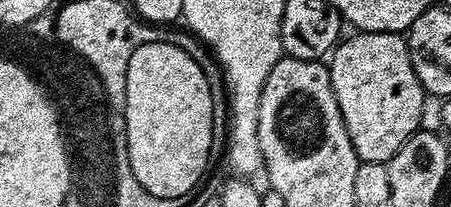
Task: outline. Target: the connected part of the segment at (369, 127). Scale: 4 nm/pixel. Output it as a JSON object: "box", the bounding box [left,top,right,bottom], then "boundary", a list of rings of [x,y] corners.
{"box":[328,31,427,164],"boundary":[[[366,31],[353,33],[347,39],[338,42],[331,55],[333,63],[328,64],[335,97],[339,101],[339,109],[343,113],[343,121],[347,125],[347,133],[351,137],[351,145],[358,160],[363,163],[375,161],[388,164],[413,132],[422,126],[421,110],[425,107],[427,92],[417,80],[413,63],[409,60],[408,42],[400,34],[391,31]]]}

